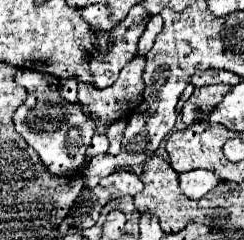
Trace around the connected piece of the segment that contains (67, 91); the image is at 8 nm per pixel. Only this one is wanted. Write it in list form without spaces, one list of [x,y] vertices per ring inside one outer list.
[[[61,81],[61,87],[59,87],[59,93],[63,99],[71,101],[71,103],[77,103],[77,81]]]

